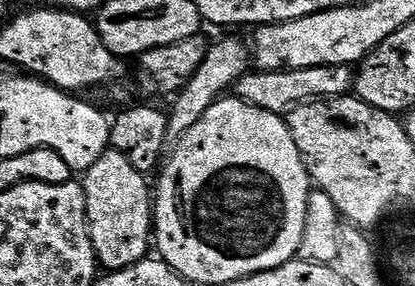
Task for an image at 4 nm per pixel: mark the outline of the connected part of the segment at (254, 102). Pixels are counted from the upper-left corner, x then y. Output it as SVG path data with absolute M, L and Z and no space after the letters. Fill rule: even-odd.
M324 65L306 69L286 69L283 73L250 71L238 79L235 95L240 101L263 111L288 115L298 105L308 105L310 101L344 97L354 88L355 73L348 65Z

